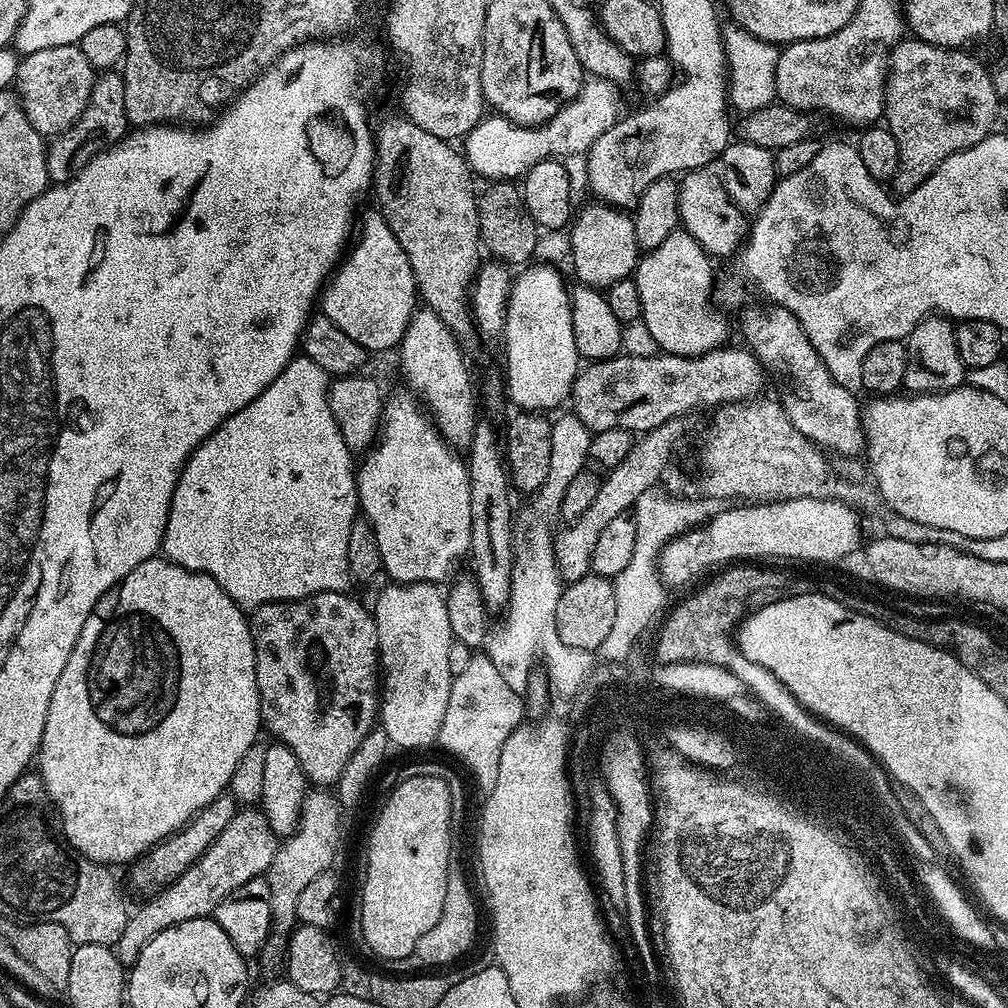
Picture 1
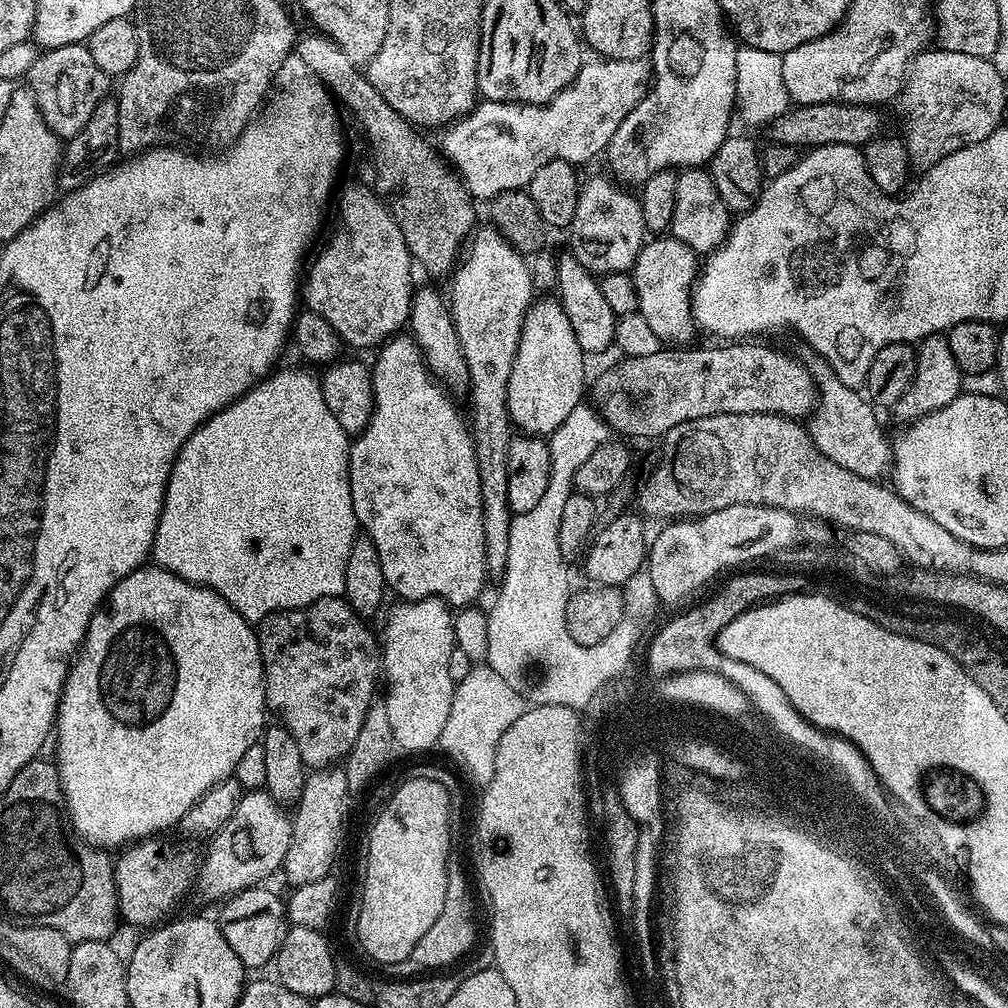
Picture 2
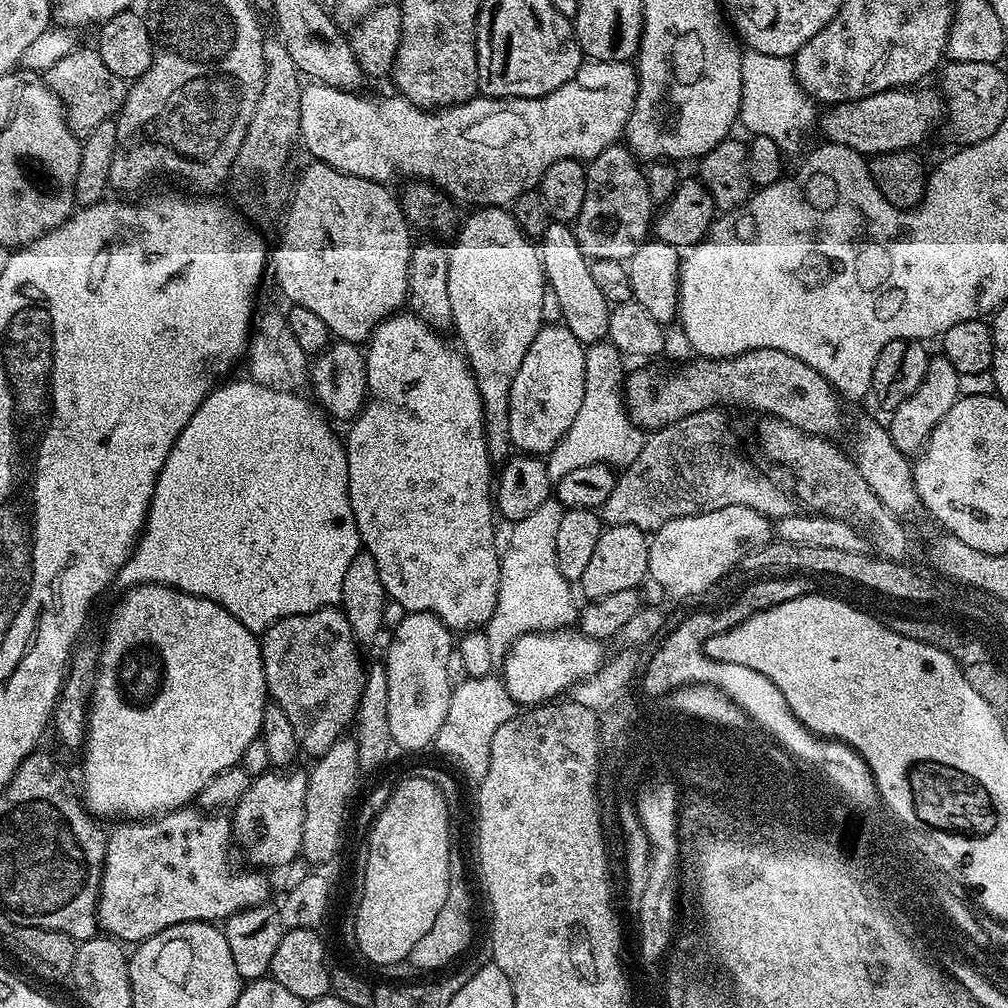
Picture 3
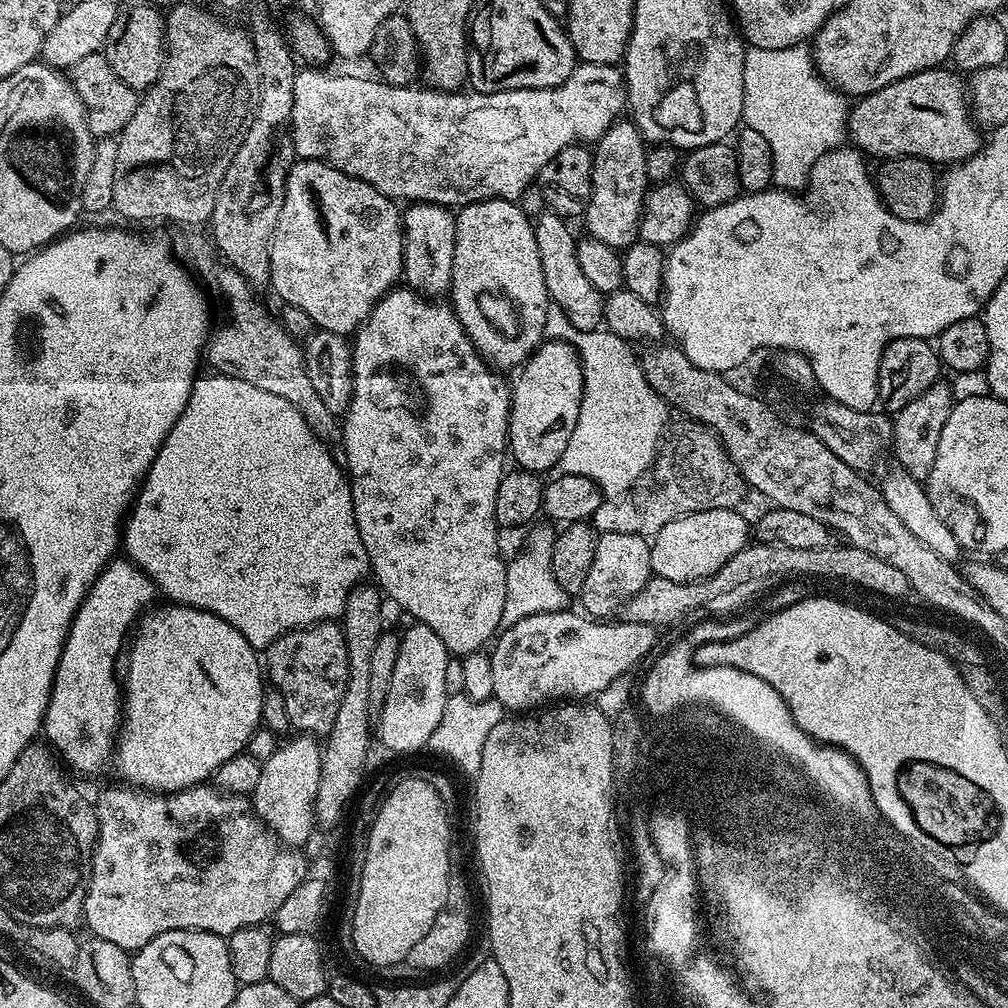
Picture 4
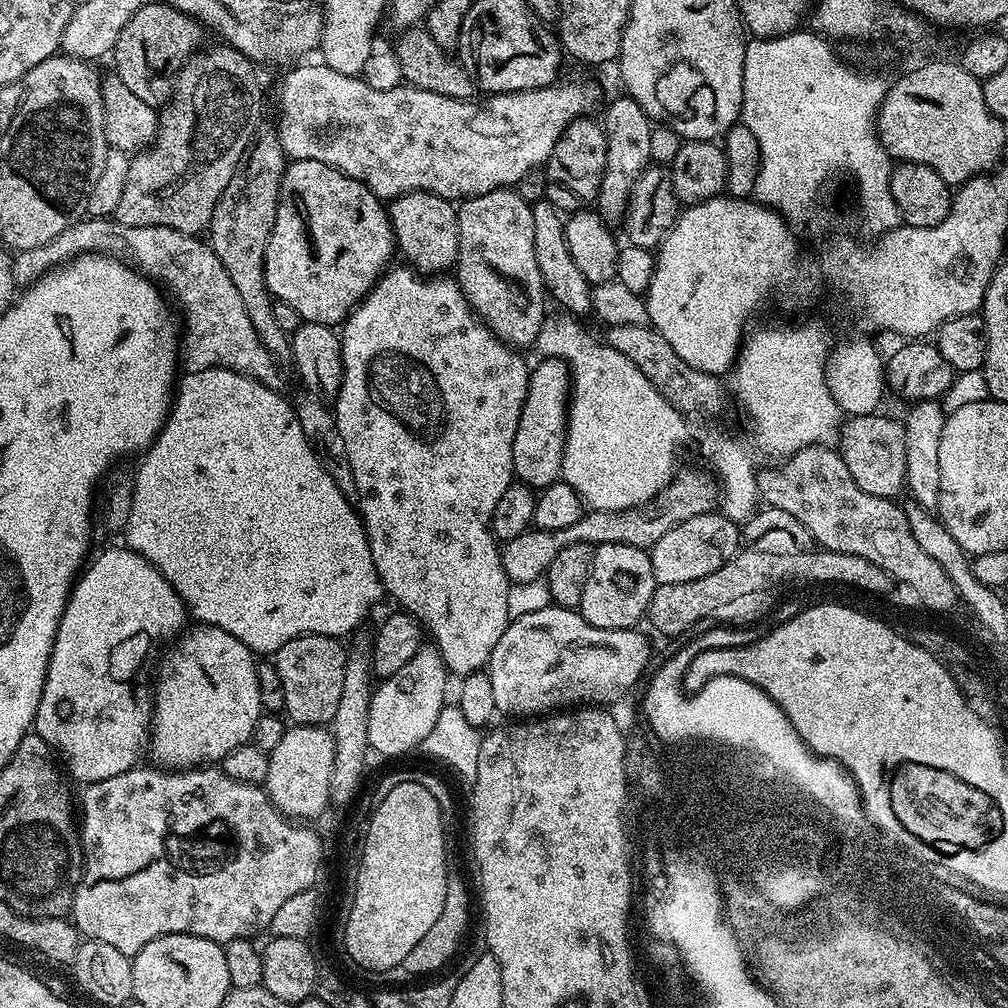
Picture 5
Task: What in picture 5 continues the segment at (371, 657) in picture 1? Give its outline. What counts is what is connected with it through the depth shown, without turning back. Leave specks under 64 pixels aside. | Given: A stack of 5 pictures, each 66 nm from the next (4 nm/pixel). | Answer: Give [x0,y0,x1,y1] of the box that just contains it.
[274,636,345,725]

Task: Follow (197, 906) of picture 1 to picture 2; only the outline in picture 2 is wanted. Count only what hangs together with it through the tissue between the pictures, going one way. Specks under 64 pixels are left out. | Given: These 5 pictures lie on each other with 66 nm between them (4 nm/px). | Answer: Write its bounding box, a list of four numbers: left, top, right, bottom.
[194,791,292,902]

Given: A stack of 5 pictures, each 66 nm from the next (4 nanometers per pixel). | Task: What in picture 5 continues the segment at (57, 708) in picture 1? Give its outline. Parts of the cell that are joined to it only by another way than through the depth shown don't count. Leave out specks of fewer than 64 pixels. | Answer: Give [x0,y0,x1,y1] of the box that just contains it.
[150,623,262,770]

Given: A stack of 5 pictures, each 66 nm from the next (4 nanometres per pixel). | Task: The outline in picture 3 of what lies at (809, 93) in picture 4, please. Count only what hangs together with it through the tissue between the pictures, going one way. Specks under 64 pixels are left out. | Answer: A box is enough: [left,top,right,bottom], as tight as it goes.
[739,50,818,154]

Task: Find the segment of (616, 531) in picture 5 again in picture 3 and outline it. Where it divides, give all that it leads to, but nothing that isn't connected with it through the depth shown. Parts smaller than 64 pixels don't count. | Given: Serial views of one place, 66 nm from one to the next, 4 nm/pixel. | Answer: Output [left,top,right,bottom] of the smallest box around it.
[598,410,798,534]

